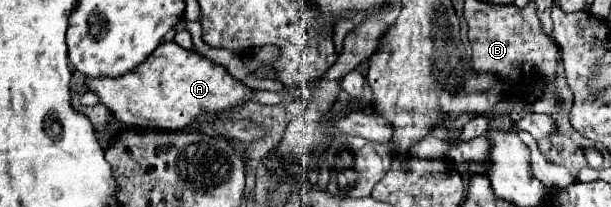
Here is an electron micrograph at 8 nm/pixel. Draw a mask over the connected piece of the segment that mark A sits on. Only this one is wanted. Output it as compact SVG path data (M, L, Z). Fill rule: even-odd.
M174 41L162 43L146 63L118 79L86 79L90 91L114 113L114 117L128 125L152 129L184 129L204 113L222 113L226 109L242 107L252 101L256 89L232 77L224 65L218 65L196 51L182 49Z

